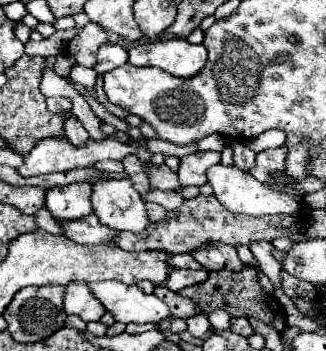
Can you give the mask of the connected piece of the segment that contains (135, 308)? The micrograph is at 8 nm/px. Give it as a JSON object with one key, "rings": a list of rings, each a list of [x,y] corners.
{"rings":[[[116,280],[108,282],[94,282],[88,284],[92,294],[104,304],[108,312],[114,314],[118,322],[130,324],[146,324],[146,322],[160,322],[170,316],[168,304],[154,294],[142,292],[138,286],[128,286]]]}

